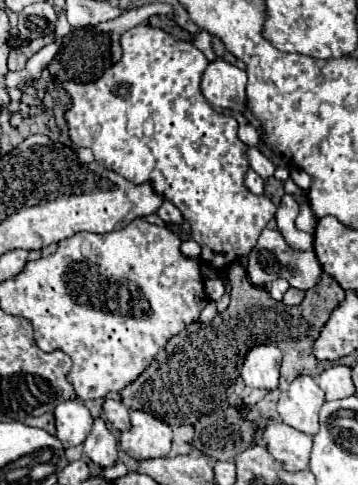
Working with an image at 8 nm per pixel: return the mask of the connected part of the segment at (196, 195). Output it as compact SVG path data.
M148 24L134 26L122 34L122 60L108 68L104 76L90 84L66 82L72 106L66 112L70 138L76 148L92 148L96 162L118 172L134 184L152 182L158 196L172 202L190 224L192 238L202 246L202 260L210 268L222 270L236 258L244 258L256 246L260 232L274 218L276 206L268 196L256 196L244 186L248 168L244 150L238 140L238 122L234 116L218 114L206 102L200 90L200 80L208 68L206 56L190 42L174 40L160 28Z

